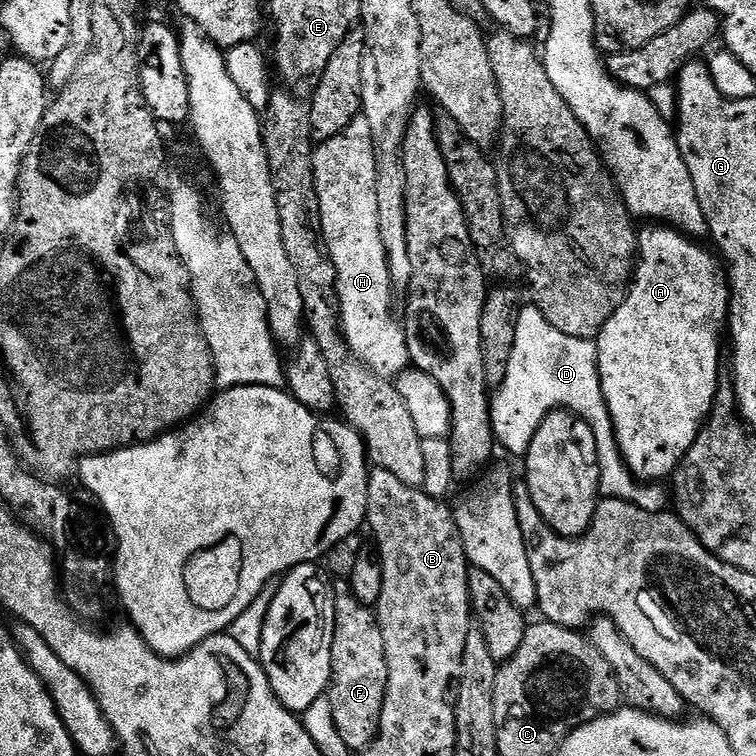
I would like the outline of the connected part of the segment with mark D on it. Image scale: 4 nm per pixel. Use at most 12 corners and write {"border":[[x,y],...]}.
{"border":[[520,310],[490,400],[497,445],[527,456],[550,412],[590,426],[601,497],[647,512],[670,492],[624,465],[595,343]]}

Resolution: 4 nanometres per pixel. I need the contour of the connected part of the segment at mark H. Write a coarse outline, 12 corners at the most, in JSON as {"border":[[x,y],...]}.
{"border":[[370,122],[317,143],[322,243],[344,340],[410,367],[378,234]]}

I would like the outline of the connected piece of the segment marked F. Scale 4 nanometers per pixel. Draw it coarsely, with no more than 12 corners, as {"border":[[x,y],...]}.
{"border":[[335,585],[327,695],[349,753],[379,732],[386,646],[376,613]]}

